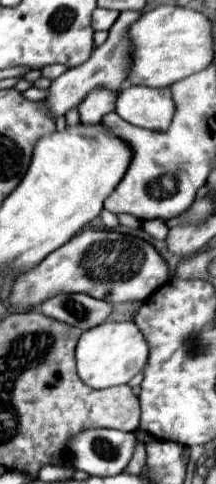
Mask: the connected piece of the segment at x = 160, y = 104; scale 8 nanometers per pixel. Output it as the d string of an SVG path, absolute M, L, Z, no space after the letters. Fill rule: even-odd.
M124 88L116 100L116 114L138 128L164 132L174 116L172 92L170 88Z

